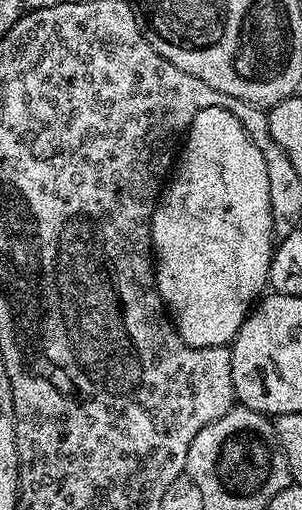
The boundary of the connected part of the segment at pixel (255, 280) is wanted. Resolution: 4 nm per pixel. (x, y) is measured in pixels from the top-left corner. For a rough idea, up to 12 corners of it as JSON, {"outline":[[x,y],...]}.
{"outline":[[195,113],[153,211],[157,291],[232,344],[269,281],[267,164]]}

